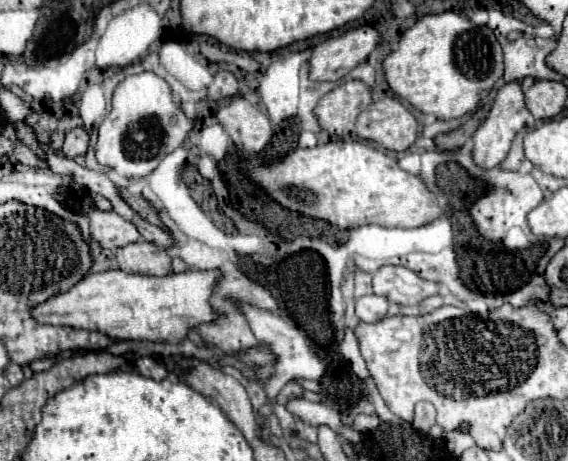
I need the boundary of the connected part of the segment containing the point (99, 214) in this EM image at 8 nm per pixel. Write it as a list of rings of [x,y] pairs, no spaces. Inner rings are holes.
[[[92,209],[90,211],[90,233],[100,241],[102,247],[106,249],[118,249],[128,243],[140,241],[142,235],[138,233],[138,227],[124,219],[122,215],[110,211],[100,211]]]

